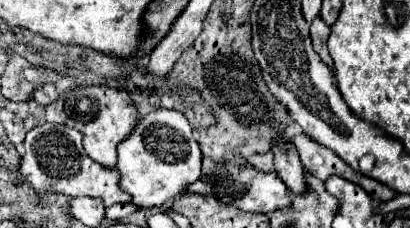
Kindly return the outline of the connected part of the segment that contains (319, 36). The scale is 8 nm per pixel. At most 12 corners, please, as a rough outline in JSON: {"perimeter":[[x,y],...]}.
{"perimeter":[[320,18],[310,24],[312,46],[330,70],[334,70],[326,40],[330,28]]}

